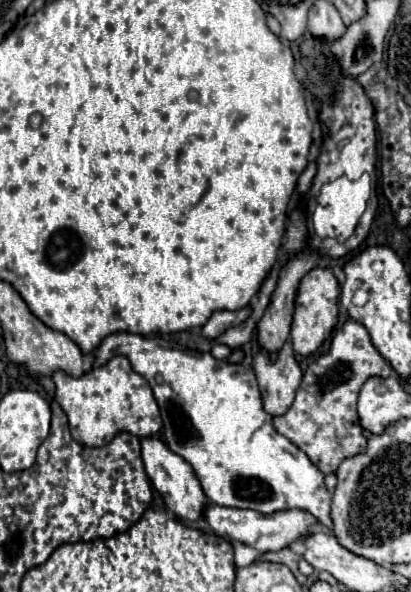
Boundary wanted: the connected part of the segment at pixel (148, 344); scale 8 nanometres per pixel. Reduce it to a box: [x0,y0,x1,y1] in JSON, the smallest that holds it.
[94,333,332,527]

